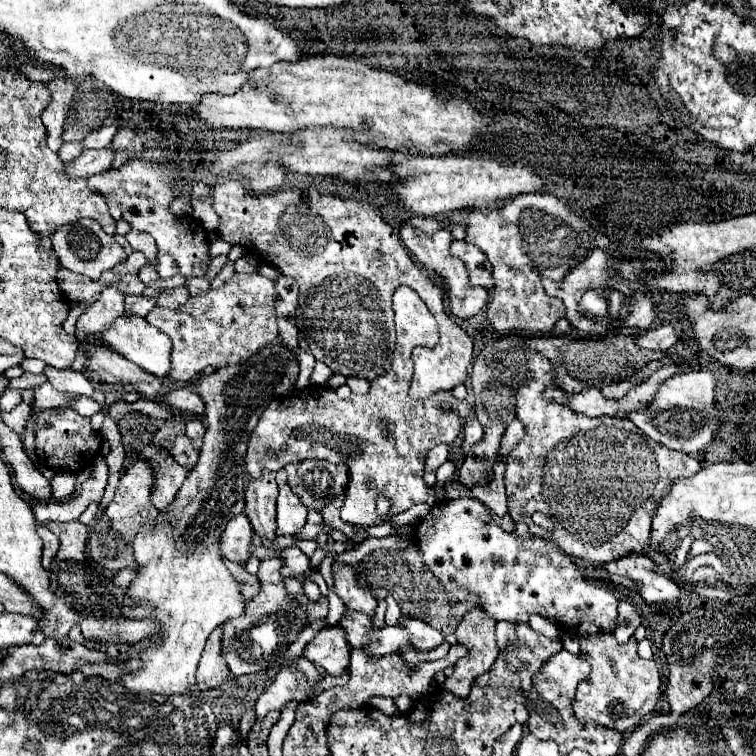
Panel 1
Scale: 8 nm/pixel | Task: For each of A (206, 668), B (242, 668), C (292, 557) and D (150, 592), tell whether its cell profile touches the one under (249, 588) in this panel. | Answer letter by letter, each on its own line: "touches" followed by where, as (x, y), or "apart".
A: apart
B: touches (259, 590)
C: apart
D: touches (235, 579)

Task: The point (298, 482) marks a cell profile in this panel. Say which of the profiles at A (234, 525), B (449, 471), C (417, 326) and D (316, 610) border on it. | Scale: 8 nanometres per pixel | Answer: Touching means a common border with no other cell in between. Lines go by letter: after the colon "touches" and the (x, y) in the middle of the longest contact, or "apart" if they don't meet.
A: apart
B: apart
C: touches (330, 462)
D: apart

